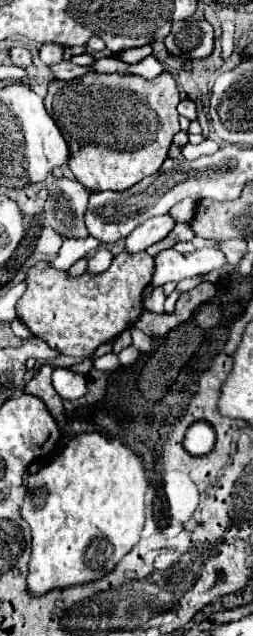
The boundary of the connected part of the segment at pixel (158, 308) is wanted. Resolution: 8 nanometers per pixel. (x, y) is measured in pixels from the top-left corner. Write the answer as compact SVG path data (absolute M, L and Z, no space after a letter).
M157 286L157 288L151 292L151 296L145 300L145 310L155 312L155 314L161 314L161 312L163 312L163 302L165 302L163 288Z

